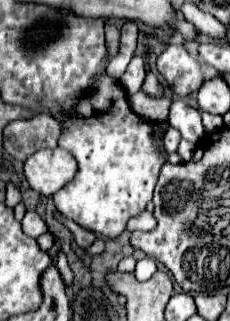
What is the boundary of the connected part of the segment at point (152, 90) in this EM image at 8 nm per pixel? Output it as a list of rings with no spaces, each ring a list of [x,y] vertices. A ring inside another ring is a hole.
[[[144,56],[144,62],[146,62],[146,80],[144,80],[144,86],[142,90],[150,96],[162,96],[164,94],[164,86],[162,82],[158,80],[158,76],[150,70],[150,62],[148,62],[148,56]]]

